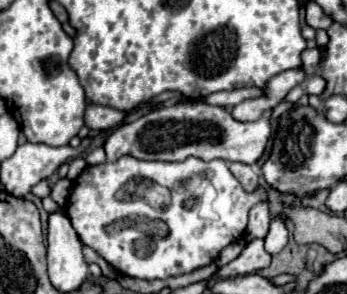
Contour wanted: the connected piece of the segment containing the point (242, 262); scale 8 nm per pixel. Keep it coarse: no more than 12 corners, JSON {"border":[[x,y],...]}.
{"border":[[252,240],[214,278],[246,276],[270,266],[264,240]]}

